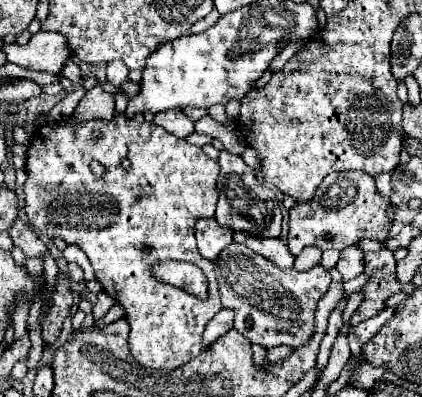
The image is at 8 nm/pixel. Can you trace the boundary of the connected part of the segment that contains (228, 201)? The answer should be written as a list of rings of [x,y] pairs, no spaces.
[[[222,150],[220,152],[220,198],[216,208],[216,220],[220,226],[228,226],[232,230],[256,232],[260,236],[280,236],[282,230],[282,212],[280,204],[276,202],[276,194],[258,182],[252,168],[236,154]]]

